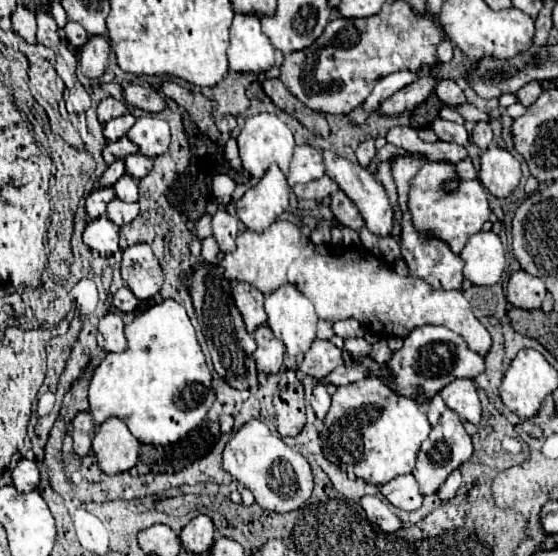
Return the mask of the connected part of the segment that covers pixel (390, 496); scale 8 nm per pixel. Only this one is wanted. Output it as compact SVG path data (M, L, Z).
M411 474L405 476L397 476L391 482L381 486L381 494L397 508L401 510L417 510L421 508L423 496L419 492L417 480Z

